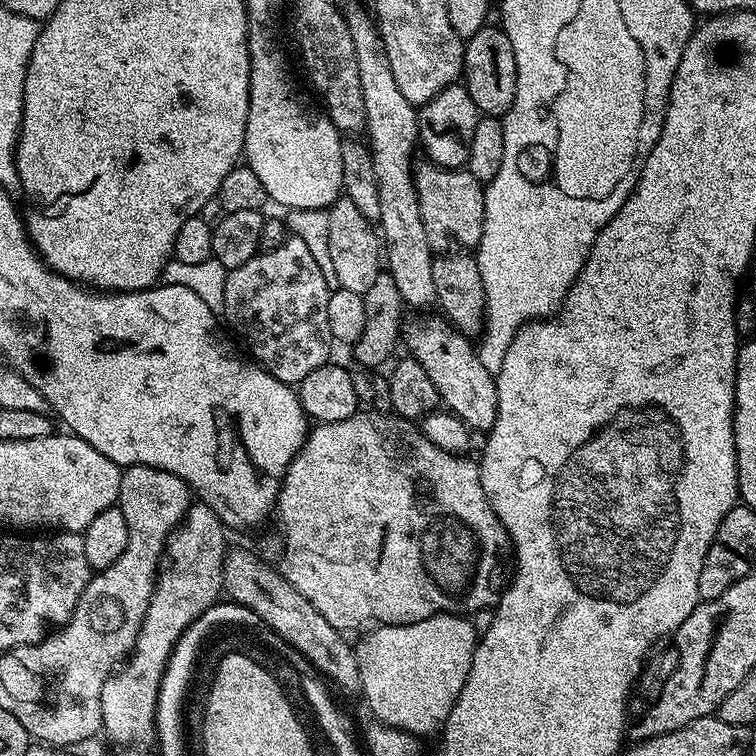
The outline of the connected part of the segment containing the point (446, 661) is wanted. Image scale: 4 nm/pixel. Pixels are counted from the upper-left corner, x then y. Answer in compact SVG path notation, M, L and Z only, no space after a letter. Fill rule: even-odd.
M441 614L431 616L413 624L380 624L358 644L360 666L359 691L364 692L364 700L377 721L403 732L422 738L427 732L441 727L448 719L450 710L470 674L472 655L478 643L478 628L471 619L463 616Z

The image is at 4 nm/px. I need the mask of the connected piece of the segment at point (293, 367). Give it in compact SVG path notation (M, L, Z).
M289 235L274 250L259 251L242 266L231 269L224 278L223 319L244 339L246 347L252 351L251 359L265 372L278 378L283 384L298 386L314 370L329 363L328 356L334 349L334 341L330 334L330 318L326 318L329 288L326 278L322 278L322 270L318 270L318 262L310 255L310 249L302 238Z

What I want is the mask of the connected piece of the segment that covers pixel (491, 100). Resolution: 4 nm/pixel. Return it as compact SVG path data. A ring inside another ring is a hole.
M482 27L473 36L467 37L464 46L462 83L467 88L477 113L503 118L514 106L518 90L518 70L510 38L504 33L503 27L492 27Z

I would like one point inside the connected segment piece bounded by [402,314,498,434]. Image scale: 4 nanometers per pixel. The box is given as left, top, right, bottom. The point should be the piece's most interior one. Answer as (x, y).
(467, 389)

